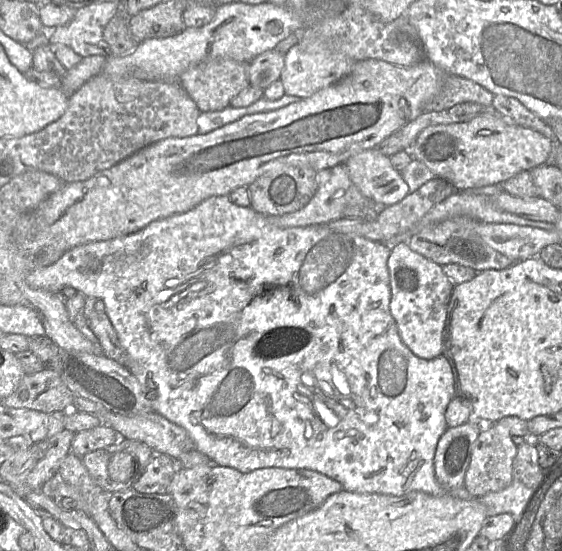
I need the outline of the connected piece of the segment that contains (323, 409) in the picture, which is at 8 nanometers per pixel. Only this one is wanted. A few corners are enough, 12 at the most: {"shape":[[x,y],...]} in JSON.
{"shape":[[213,196],[73,247],[153,411],[241,473],[476,499],[381,242]]}

